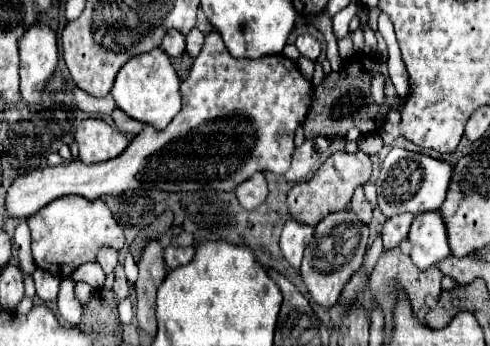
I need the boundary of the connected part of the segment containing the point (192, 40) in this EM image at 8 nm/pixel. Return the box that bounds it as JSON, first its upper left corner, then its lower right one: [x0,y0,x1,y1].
[185,29,205,57]

